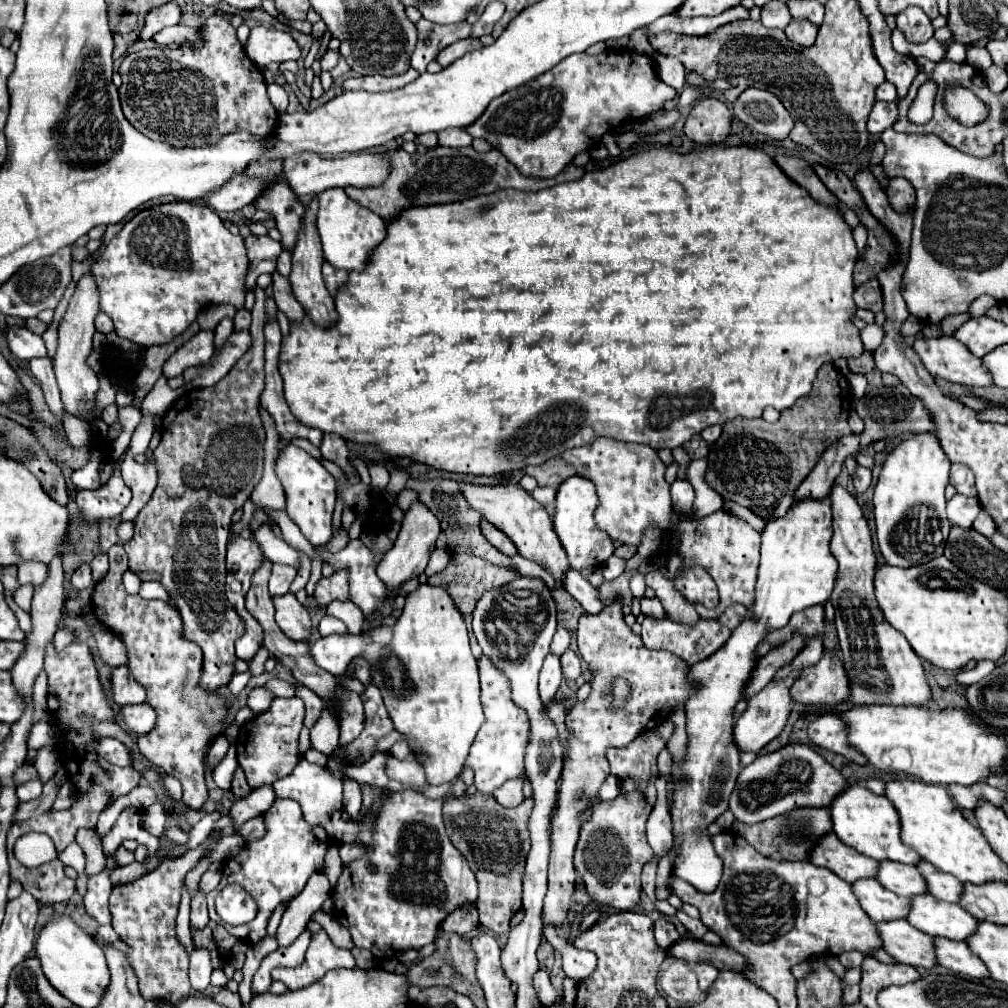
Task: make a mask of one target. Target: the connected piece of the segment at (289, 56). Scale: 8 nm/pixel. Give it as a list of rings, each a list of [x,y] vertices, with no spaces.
[[[267,27],[251,29],[251,37],[245,47],[245,53],[261,69],[267,67],[271,61],[283,63],[283,61],[297,61],[301,57],[301,49],[289,33]]]

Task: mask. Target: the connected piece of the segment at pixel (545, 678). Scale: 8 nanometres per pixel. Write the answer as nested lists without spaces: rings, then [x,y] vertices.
[[[547,655],[545,663],[543,663],[543,669],[541,669],[541,677],[539,677],[539,693],[541,693],[541,701],[543,705],[551,705],[555,695],[557,695],[557,689],[561,685],[561,663],[559,663],[559,657],[555,655]]]

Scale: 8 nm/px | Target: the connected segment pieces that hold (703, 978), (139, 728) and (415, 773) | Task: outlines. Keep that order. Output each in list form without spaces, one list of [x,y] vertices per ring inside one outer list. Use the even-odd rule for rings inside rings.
[[[689,963],[689,967],[697,973],[699,979],[699,987],[703,993],[707,993],[707,989],[711,987],[711,983],[717,979],[717,969],[713,965],[705,965],[705,963]]]
[[[143,703],[143,705],[127,705],[127,707],[123,707],[123,711],[119,715],[123,717],[123,723],[127,725],[127,729],[131,733],[139,735],[139,737],[153,731],[155,719],[157,719],[155,711],[147,703]]]
[[[393,755],[387,757],[385,763],[385,773],[401,783],[409,783],[409,785],[427,785],[425,777],[423,777],[423,767],[411,757],[411,759],[397,759]]]

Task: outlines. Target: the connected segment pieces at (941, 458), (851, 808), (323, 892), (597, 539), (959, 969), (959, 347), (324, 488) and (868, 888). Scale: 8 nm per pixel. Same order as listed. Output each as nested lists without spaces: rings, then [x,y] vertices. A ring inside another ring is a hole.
[[[915,433],[887,455],[873,495],[877,541],[887,565],[907,569],[943,555],[949,535],[949,521],[945,515],[949,467],[951,461],[943,453],[935,433]]]
[[[851,785],[843,795],[839,795],[831,809],[833,817],[833,831],[835,835],[861,855],[873,857],[877,861],[897,861],[897,863],[907,863],[907,865],[919,865],[923,859],[919,853],[911,847],[907,847],[901,841],[901,829],[899,829],[899,813],[893,809],[891,801],[887,797],[879,797],[871,793],[865,787]]]
[[[315,873],[313,877],[309,877],[305,889],[289,901],[289,907],[283,913],[281,925],[277,929],[279,947],[291,945],[305,931],[311,915],[321,909],[323,901],[331,897],[331,891],[331,883],[323,873]]]
[[[575,475],[559,485],[553,523],[555,523],[559,541],[563,543],[565,551],[569,555],[569,563],[577,571],[581,571],[585,567],[599,567],[615,553],[613,539],[605,531],[601,531],[593,519],[595,507],[599,507],[599,497],[597,497],[595,485],[589,479]]]
[[[935,939],[935,949],[937,949],[937,959],[939,965],[943,965],[945,969],[981,981],[989,977],[989,971],[985,967],[985,963],[969,949],[967,943],[963,941],[947,941],[947,939]]]
[[[919,337],[913,345],[919,353],[925,369],[933,377],[943,377],[951,383],[967,387],[989,387],[993,385],[991,373],[983,367],[981,359],[971,355],[969,349],[955,337],[925,339]]]
[[[293,443],[283,449],[275,461],[275,473],[287,493],[287,515],[301,529],[301,533],[315,545],[327,545],[333,537],[333,509],[335,509],[335,479],[333,475],[307,451]]]
[[[877,879],[875,881],[857,881],[853,891],[863,907],[863,911],[875,921],[895,921],[907,919],[911,909],[911,899],[899,897],[887,891]]]

